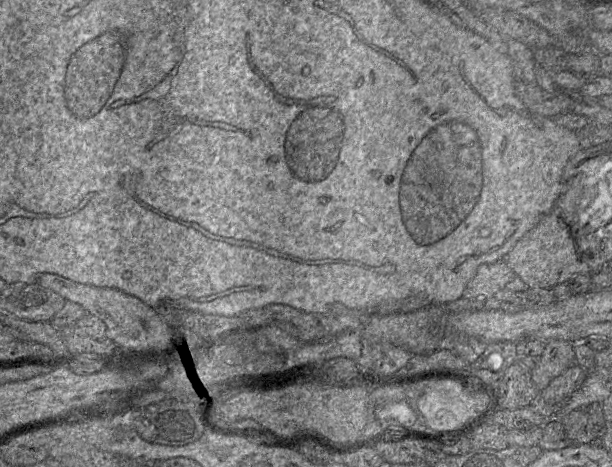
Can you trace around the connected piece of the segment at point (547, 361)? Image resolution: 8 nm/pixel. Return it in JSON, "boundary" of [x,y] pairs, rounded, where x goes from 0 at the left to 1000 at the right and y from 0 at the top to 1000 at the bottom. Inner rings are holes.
{"boundary":[[[899,728],[868,792],[869,814],[886,837],[907,807],[940,777],[938,739],[920,728]]]}

